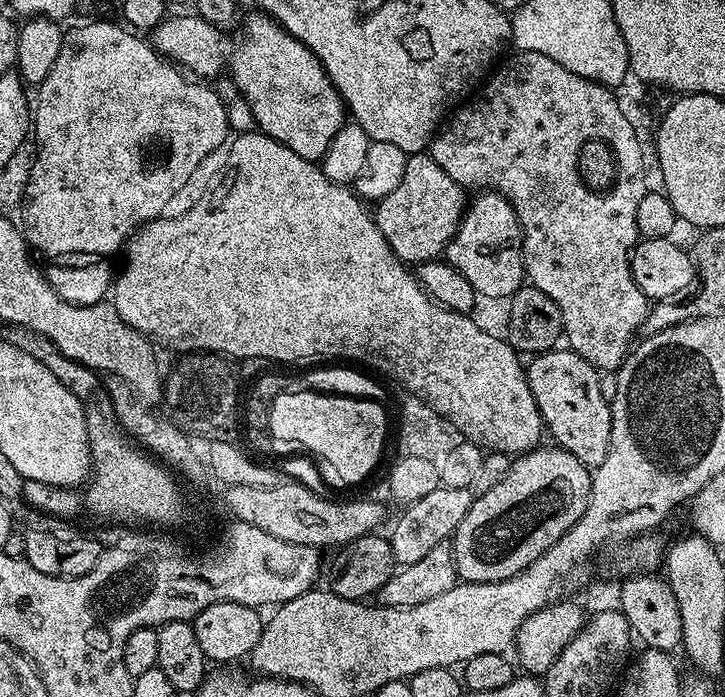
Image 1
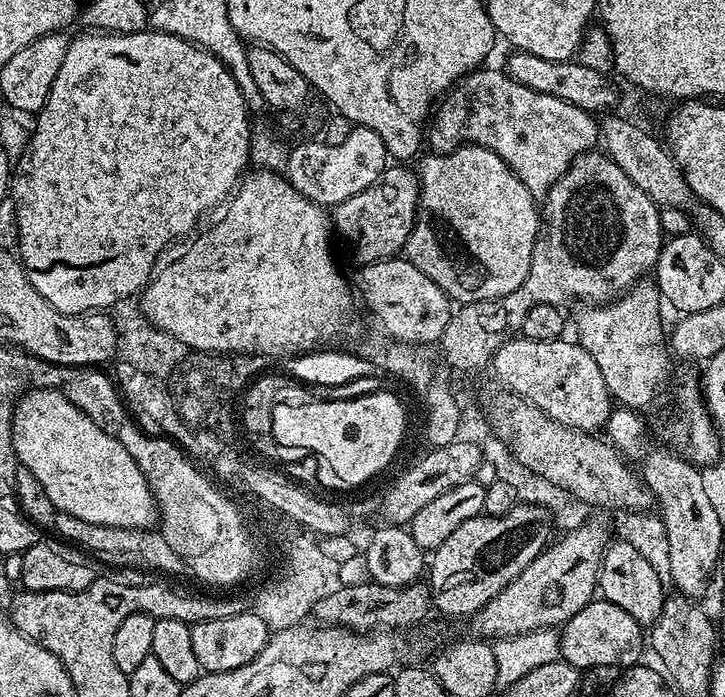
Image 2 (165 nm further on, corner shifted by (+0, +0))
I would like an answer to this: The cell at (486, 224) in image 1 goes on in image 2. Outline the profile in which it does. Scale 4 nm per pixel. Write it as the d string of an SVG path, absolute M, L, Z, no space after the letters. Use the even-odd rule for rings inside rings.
M466 144L462 148L455 148L452 152L428 154L428 157L421 162L420 168L418 167L418 179L420 205L416 207L416 221L410 232L410 238L402 249L403 255L408 261L414 266L418 266L418 270L422 270L422 274L426 274L426 278L430 278L430 282L434 282L434 286L443 290L448 295L448 299L457 305L486 302L490 298L502 298L506 294L511 294L513 290L518 290L518 286L522 286L522 282L526 282L526 274L530 274L530 262L538 243L538 237L542 232L542 212L538 207L537 197L532 196L530 190L526 190L526 186L522 186L522 182L513 174L510 166L506 166L506 162L502 162L502 158L498 158L498 154L477 144Z

